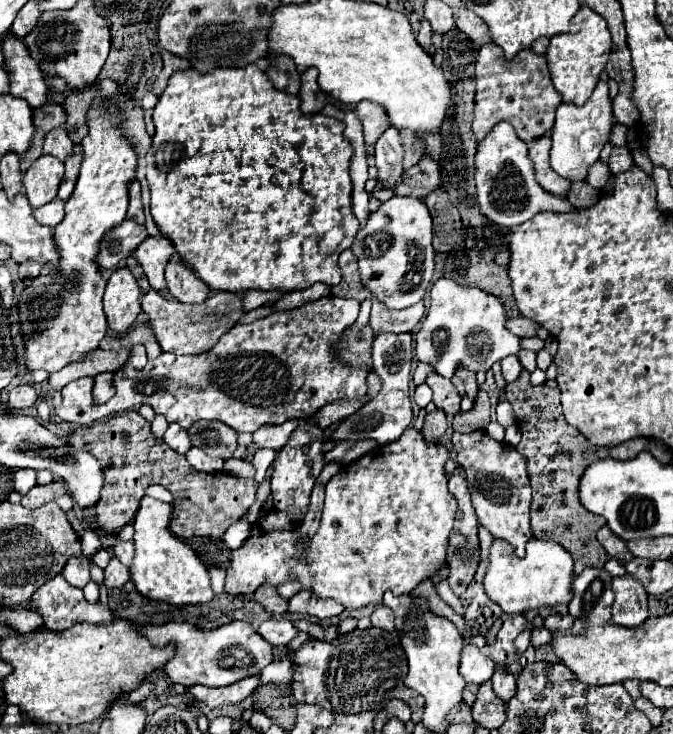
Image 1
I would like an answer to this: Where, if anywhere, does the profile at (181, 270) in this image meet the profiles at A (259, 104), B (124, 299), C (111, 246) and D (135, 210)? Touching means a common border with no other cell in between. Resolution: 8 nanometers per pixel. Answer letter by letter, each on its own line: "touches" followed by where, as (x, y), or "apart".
A: touches (195, 273)
B: apart
C: apart
D: apart

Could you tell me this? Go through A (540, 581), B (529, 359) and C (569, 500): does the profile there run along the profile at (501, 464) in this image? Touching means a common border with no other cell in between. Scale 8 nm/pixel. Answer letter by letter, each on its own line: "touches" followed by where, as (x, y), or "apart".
A: touches (513, 547)
B: apart
C: touches (530, 487)

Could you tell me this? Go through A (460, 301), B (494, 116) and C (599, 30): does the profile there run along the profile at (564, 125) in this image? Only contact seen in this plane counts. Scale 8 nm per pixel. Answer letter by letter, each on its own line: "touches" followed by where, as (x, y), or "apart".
A: apart
B: touches (554, 118)
C: touches (585, 101)

